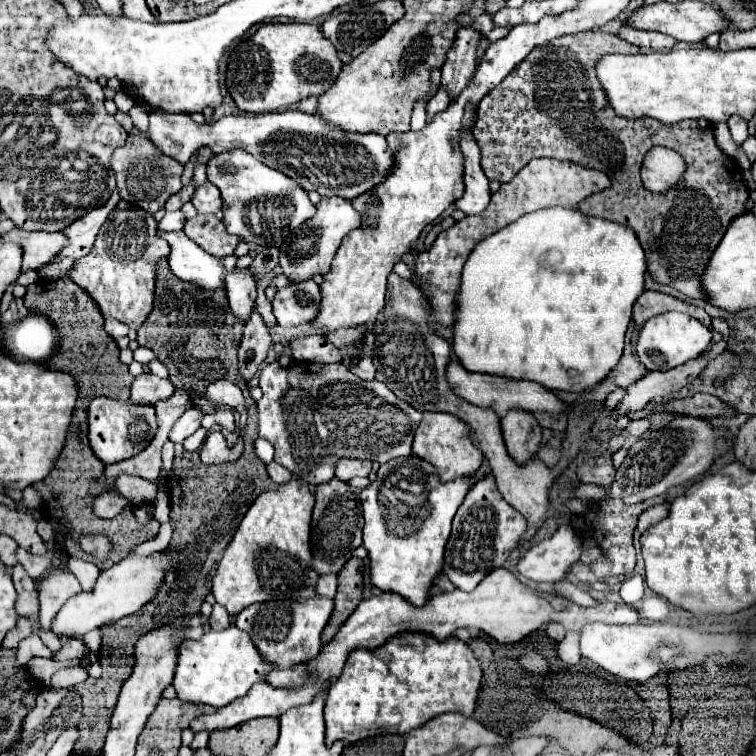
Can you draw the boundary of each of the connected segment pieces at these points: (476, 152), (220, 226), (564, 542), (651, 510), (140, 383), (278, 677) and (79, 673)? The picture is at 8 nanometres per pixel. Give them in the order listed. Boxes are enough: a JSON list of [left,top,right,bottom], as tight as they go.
[[456,103,490,215],[184,215,240,259],[516,525,582,583],[636,505,668,533],[130,373,174,405],[266,665,306,687],[52,667,88,687]]

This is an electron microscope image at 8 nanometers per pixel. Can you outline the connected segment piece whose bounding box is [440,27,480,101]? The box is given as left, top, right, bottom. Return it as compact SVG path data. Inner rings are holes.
M460 27L456 33L454 47L448 53L448 59L442 67L440 85L448 91L450 101L454 101L472 79L476 71L476 43L480 33L470 27Z

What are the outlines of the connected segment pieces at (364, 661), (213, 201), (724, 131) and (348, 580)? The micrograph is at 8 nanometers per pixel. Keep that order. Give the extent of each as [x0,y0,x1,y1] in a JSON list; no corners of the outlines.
[[324,633,482,747],[192,183,222,213],[716,123,736,157],[322,557,362,643]]

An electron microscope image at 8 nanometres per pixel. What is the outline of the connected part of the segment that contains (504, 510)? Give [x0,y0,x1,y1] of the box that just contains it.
[444,475,526,591]

